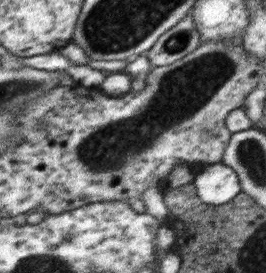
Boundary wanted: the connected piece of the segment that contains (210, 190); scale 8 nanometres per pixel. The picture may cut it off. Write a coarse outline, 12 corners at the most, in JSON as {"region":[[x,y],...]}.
{"region":[[206,166],[193,184],[199,199],[222,205],[241,192],[237,173]]}

